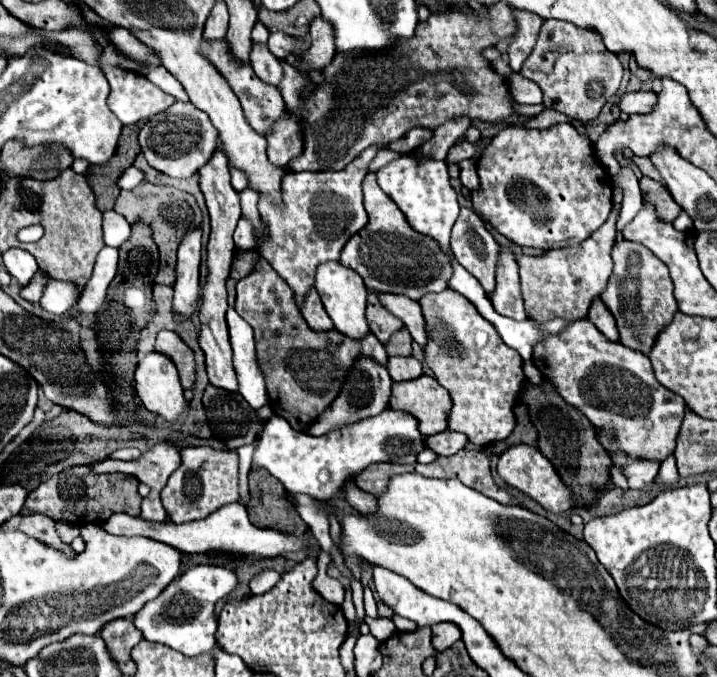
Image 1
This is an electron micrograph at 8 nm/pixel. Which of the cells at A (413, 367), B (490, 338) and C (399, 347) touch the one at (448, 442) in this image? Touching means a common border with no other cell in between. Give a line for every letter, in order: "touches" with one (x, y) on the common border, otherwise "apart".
A: apart
B: touches (460, 432)
C: apart

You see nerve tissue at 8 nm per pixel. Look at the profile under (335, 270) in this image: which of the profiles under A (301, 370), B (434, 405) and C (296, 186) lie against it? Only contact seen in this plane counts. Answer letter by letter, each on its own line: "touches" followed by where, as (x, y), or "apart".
A: touches (331, 318)
B: apart
C: touches (318, 265)

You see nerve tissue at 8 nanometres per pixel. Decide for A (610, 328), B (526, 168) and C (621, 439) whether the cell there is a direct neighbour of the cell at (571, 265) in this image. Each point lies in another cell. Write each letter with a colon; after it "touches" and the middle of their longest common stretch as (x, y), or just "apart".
A: touches (590, 306)
B: touches (585, 238)
C: touches (578, 319)

